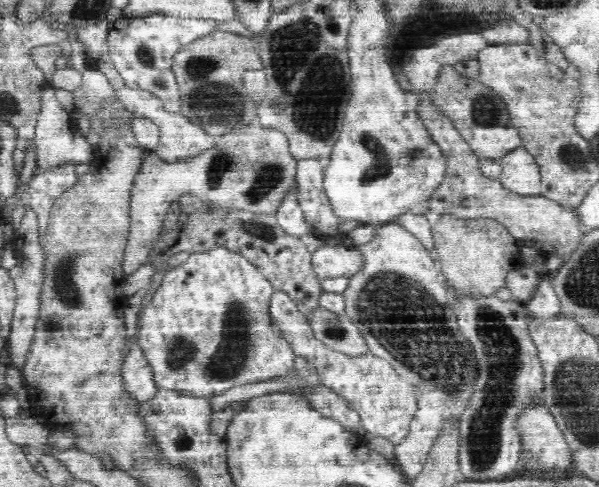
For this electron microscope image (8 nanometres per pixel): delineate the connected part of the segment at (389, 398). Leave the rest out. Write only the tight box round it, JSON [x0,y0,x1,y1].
[270,288,418,444]

